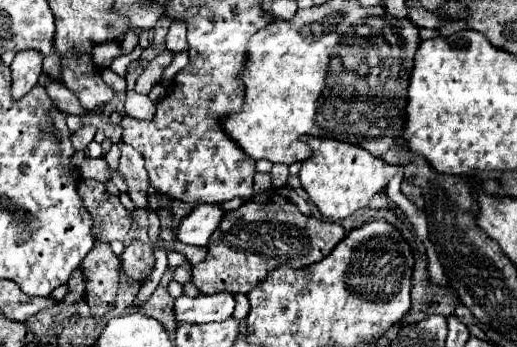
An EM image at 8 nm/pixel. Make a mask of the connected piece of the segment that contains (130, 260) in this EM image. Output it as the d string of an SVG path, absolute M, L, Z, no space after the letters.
M133 240L121 256L121 268L125 270L127 276L135 280L145 280L151 274L153 264L155 264L153 250L149 244L141 240Z

